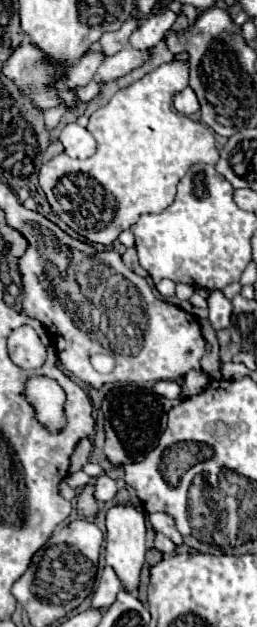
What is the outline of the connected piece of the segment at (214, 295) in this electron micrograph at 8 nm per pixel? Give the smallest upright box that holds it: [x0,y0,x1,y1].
[208,290,232,330]

